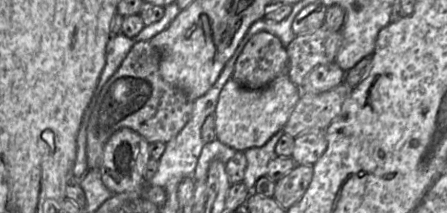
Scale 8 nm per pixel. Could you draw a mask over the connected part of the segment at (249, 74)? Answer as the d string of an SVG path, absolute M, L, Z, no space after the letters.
M262 31L246 43L232 79L246 89L259 90L283 74L288 74L287 50L277 36Z

